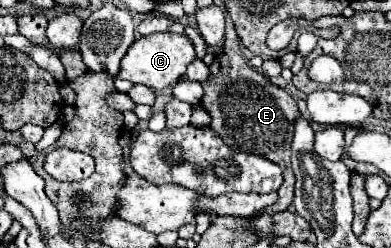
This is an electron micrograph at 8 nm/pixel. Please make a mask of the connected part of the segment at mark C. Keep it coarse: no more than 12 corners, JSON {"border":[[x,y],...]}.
{"border":[[153,33],[125,53],[119,77],[165,89],[195,59],[185,35]]}

